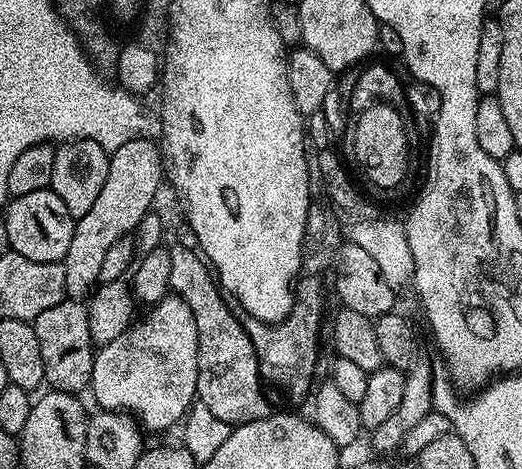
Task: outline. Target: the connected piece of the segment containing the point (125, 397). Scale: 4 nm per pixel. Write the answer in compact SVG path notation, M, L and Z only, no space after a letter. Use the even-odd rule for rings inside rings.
M176 294L163 297L152 305L145 317L133 323L115 342L107 342L96 349L91 370L89 388L97 399L96 407L106 412L127 412L146 433L165 432L172 424L180 425L185 413L195 403L197 394L197 351L199 338L195 334L195 322L191 306Z

